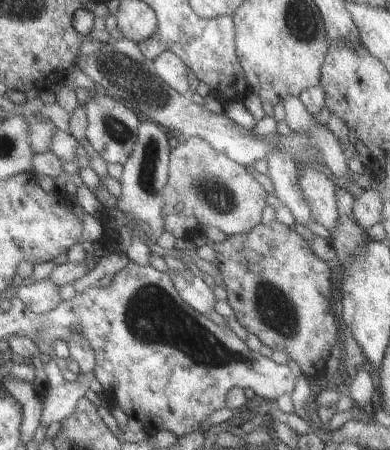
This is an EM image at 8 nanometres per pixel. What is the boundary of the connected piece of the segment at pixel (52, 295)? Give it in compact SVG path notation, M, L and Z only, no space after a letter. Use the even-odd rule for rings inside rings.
M37 280L31 285L20 285L16 288L16 298L31 313L43 313L57 306L58 288L47 280Z

